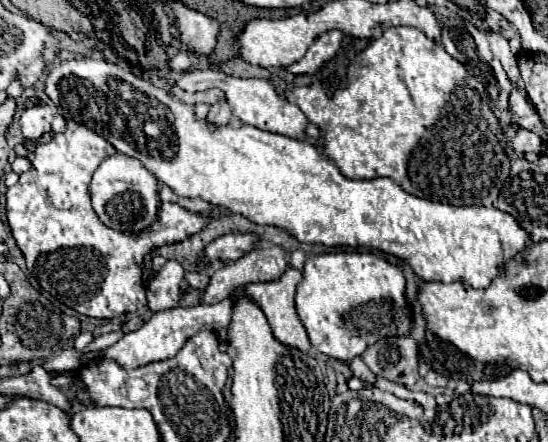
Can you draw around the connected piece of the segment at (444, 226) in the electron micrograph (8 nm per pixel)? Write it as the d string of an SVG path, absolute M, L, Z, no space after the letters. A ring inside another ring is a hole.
M103 57L61 61L49 71L43 91L55 103L59 115L105 137L119 153L139 159L149 173L177 195L191 199L199 197L211 205L225 207L229 213L239 213L257 225L279 227L301 243L377 249L405 261L423 281L461 281L475 289L487 287L491 279L497 277L499 267L529 243L529 235L517 221L495 207L453 207L433 203L403 191L393 179L383 177L369 181L347 179L339 167L313 145L261 131L253 125L215 125L211 129L207 119L195 117L191 105L177 101L169 91L135 77L131 71L109 63Z

